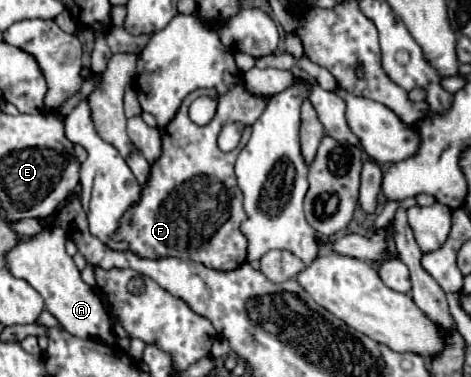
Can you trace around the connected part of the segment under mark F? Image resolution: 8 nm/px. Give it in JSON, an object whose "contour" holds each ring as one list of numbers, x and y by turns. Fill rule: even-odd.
{"contour":[[237,85,231,93,225,95,217,95,215,89,197,89,189,93,177,115,165,127,163,153,151,167,151,177,143,189,141,201,131,207,121,219,115,239,127,241,131,251,145,259,199,259,199,263,217,271,231,271,243,265,247,259,247,239,241,233,239,225,245,219,245,211,233,165,237,159,235,153,247,143,251,135,251,125,263,113,265,105,267,99,259,99,247,93,245,85],[203,95,217,99,217,113,205,127,197,127,189,119,187,109,191,101],[237,121,247,125,237,151,219,151,217,137,223,125]]}

